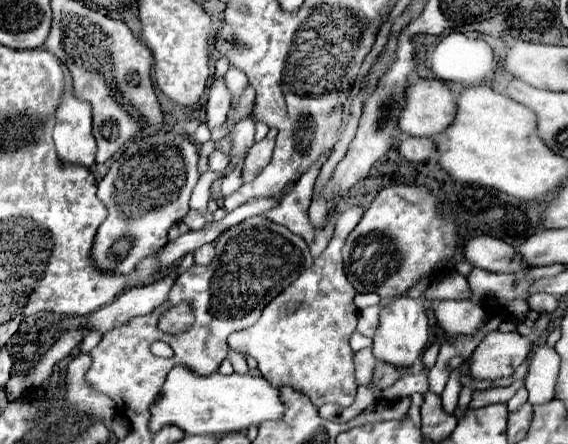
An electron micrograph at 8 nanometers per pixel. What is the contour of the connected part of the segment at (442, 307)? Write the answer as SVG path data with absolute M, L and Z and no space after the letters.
M444 299L434 303L434 317L448 335L472 335L484 323L486 313L468 299Z

